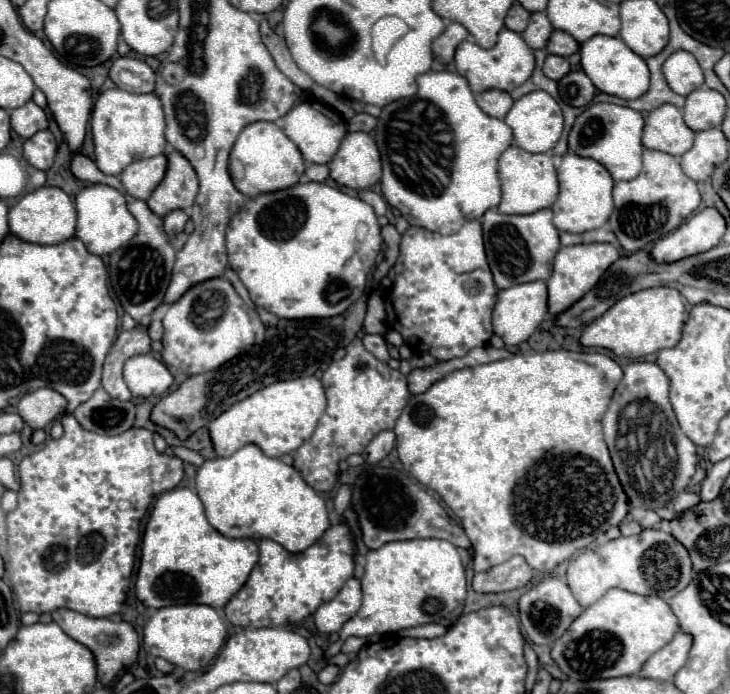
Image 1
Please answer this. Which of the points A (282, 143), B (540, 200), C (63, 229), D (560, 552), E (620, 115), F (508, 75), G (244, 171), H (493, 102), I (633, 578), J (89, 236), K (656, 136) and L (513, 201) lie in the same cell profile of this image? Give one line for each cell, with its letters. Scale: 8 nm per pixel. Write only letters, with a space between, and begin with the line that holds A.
A G
B L
C
D
E
F
H
I
J
K

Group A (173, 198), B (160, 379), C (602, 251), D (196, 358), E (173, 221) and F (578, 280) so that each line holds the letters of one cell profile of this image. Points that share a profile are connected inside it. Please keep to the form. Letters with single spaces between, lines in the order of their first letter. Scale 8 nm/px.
A
B
C F
D
E

